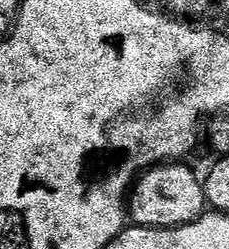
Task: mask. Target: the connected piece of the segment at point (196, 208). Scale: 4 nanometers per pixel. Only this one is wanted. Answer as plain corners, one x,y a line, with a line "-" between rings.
182,161
164,163
149,168
135,182
128,199
128,215
137,226
168,231
197,221
207,210
206,195
202,192
203,180

